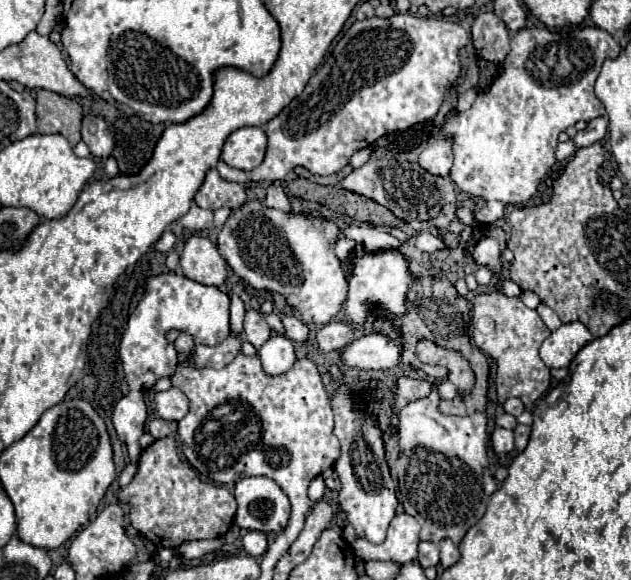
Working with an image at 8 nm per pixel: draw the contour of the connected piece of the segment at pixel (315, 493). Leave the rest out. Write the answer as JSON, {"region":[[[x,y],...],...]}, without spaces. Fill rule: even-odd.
{"region":[[[317,476],[317,478],[311,482],[311,486],[309,486],[309,498],[311,498],[313,502],[317,502],[317,500],[321,500],[321,498],[323,498],[323,492],[325,492],[323,478],[321,478],[321,476]]]}

